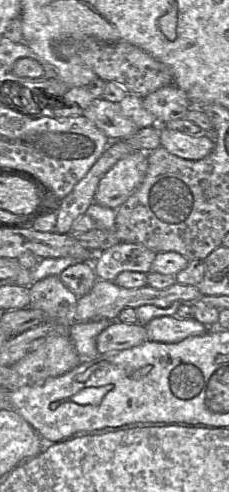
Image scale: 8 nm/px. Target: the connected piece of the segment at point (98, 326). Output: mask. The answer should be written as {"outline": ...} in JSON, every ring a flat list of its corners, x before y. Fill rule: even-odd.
{"outline":[[101,320,87,323,74,323,70,328,70,338,79,355,81,363,93,361,100,353,97,350,98,335,112,322]]}

